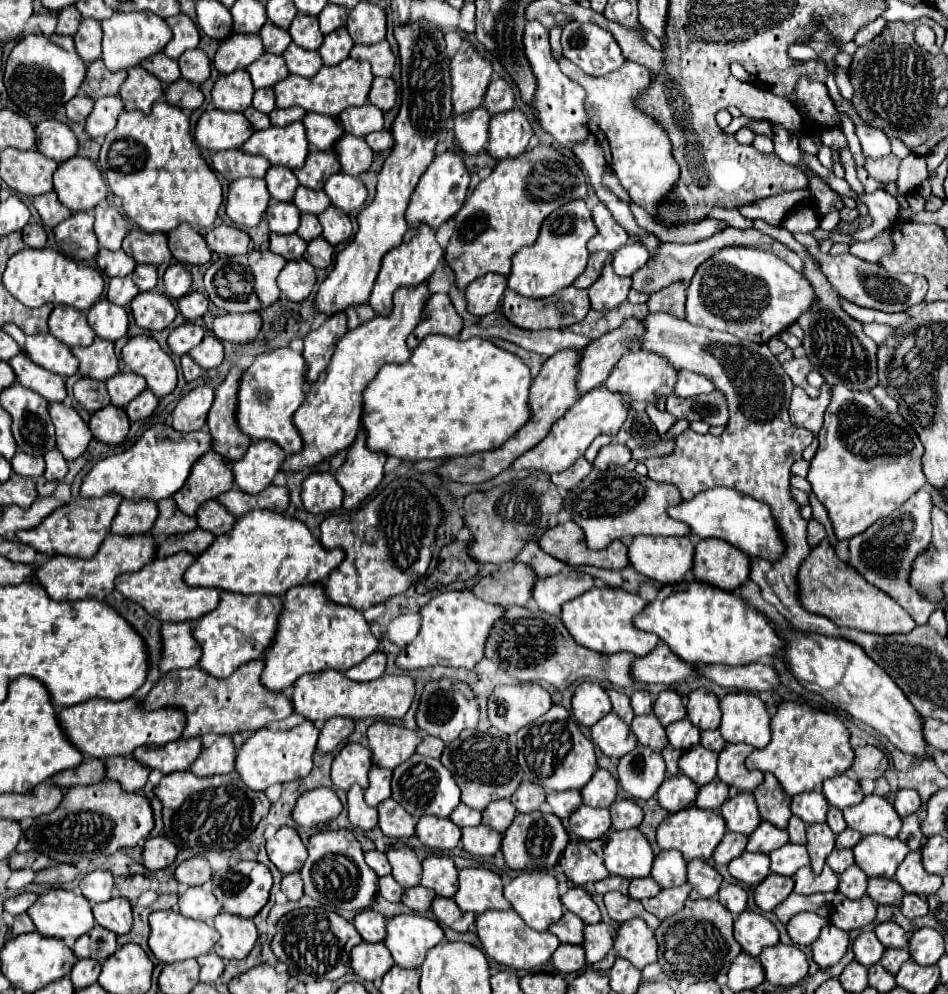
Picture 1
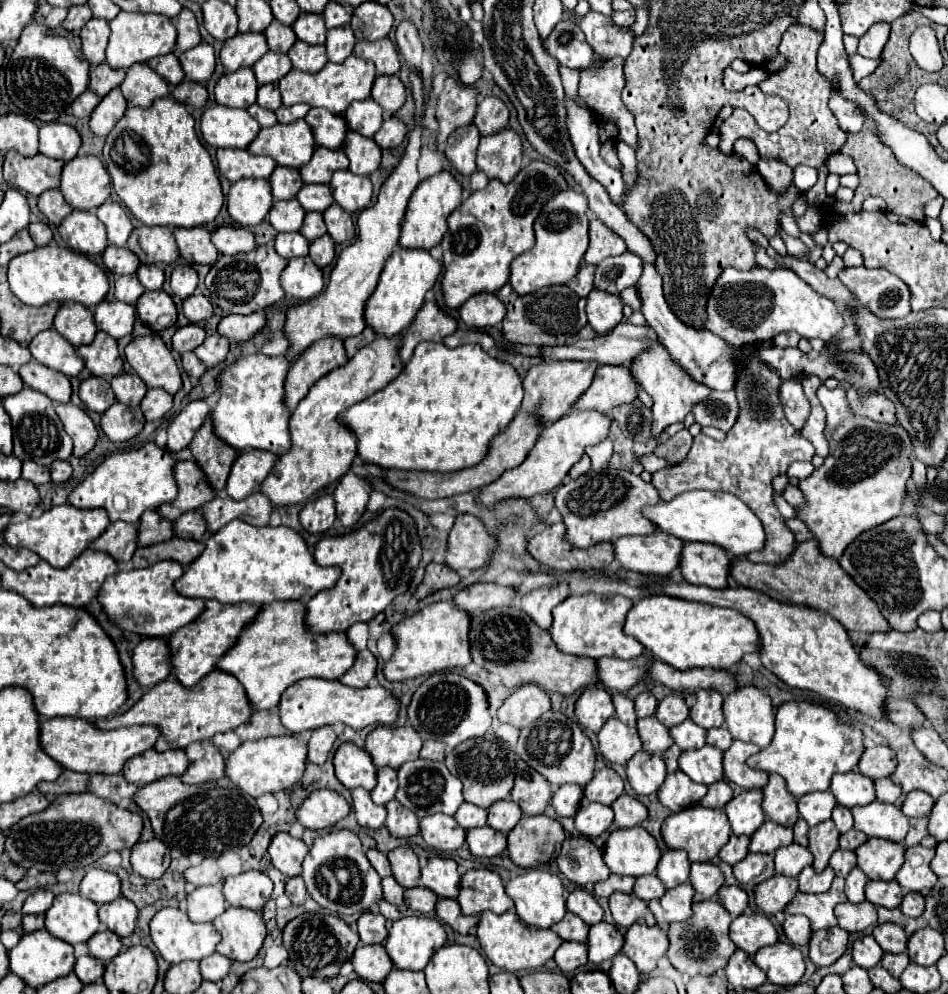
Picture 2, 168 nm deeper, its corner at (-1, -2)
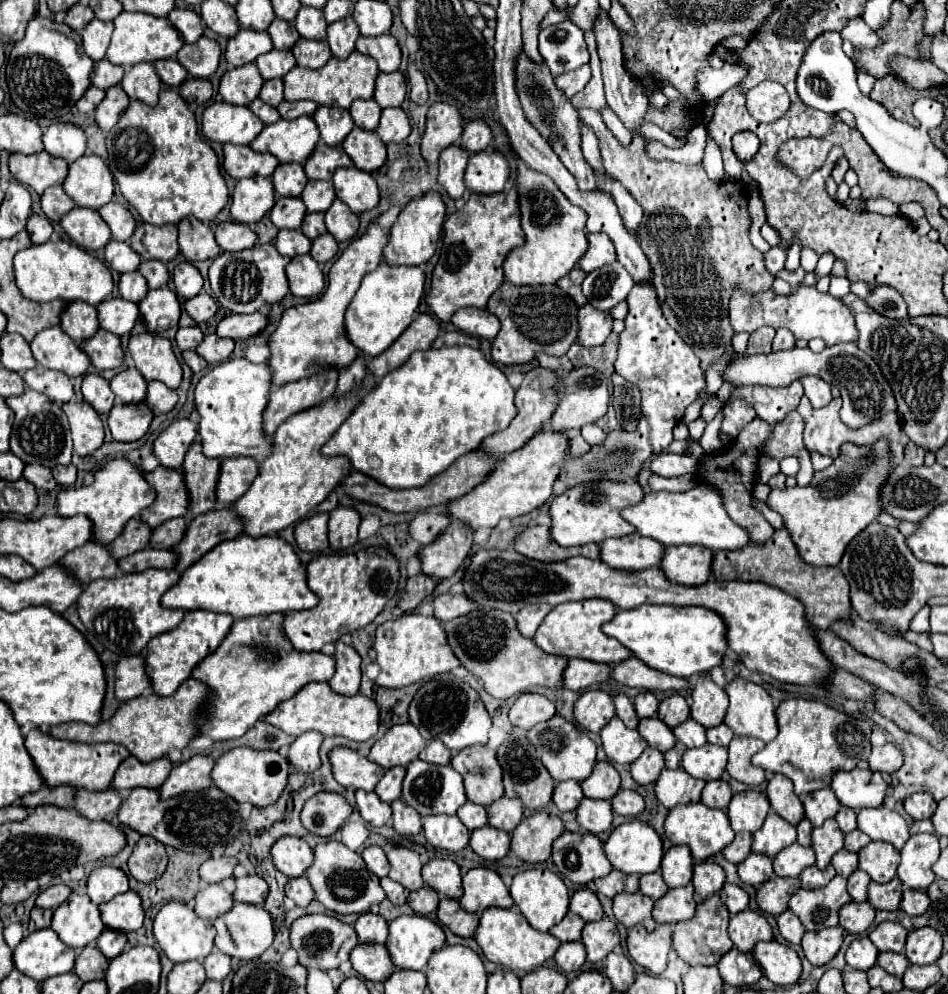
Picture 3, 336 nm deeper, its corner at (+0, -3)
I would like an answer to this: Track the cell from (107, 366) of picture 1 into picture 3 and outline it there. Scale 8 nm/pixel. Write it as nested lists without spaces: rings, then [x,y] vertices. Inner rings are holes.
[[[99,329],[91,339],[81,343],[81,349],[91,357],[91,363],[99,369],[117,369],[123,363],[121,339],[105,329]]]

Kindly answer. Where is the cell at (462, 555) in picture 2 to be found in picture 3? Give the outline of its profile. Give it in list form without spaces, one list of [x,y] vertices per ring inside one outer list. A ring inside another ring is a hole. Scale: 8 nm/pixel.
[[[455,521],[433,543],[419,551],[421,571],[435,579],[451,577],[467,557],[473,545],[471,527]]]

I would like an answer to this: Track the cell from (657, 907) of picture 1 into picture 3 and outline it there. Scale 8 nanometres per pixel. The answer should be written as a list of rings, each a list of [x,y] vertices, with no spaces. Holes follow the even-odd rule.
[[[691,883],[685,887],[669,889],[667,895],[657,899],[653,907],[653,919],[657,923],[679,923],[691,919],[693,915],[695,915],[695,899]]]

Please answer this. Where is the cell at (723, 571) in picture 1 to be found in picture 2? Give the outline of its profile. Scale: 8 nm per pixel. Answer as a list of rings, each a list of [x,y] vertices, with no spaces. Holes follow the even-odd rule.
[[[688,542],[682,550],[680,570],[690,584],[708,586],[708,588],[724,588],[730,576],[728,552],[720,546]]]

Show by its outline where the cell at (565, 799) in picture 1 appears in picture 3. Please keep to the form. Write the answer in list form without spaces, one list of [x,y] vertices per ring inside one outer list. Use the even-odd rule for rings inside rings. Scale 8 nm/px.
[[[571,779],[571,781],[563,781],[563,783],[555,785],[553,803],[561,811],[573,811],[581,799],[583,799],[583,791],[581,791],[581,785],[577,781]]]

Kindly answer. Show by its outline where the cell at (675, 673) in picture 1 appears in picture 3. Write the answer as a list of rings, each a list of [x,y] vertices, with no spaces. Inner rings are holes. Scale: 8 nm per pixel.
[[[569,659],[563,671],[563,687],[571,691],[587,689],[589,685],[601,683],[611,675],[611,667],[585,659]]]

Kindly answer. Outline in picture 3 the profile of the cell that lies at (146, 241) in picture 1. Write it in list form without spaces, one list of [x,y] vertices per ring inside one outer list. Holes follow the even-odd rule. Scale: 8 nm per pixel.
[[[147,223],[141,225],[143,227],[143,251],[145,251],[145,259],[159,259],[163,263],[171,261],[177,251],[177,225],[163,225],[163,227],[151,227]]]

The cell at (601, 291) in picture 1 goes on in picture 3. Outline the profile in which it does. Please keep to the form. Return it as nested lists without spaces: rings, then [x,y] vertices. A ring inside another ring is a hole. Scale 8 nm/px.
[[[589,303],[579,309],[577,321],[579,321],[577,343],[581,347],[597,347],[597,345],[603,345],[605,339],[611,333],[611,327],[613,327],[611,315],[593,309]]]

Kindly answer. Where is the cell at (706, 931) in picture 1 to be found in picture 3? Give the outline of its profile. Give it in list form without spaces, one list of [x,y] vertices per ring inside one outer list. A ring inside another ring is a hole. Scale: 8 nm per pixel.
[[[715,893],[713,897],[699,903],[699,921],[697,921],[697,913],[695,913],[693,919],[681,921],[675,925],[673,949],[689,965],[715,965],[723,957],[723,953],[727,953],[733,947],[733,943],[727,935],[727,925],[729,925],[729,911],[721,903],[719,893]]]

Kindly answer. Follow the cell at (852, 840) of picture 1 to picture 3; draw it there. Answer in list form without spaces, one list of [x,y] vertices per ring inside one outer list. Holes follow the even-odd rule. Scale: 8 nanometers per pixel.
[[[855,829],[855,831],[851,831],[851,833],[847,833],[845,835],[845,849],[847,851],[859,851],[861,847],[865,847],[867,843],[869,843],[871,839],[863,833],[863,831],[859,831],[859,829]]]

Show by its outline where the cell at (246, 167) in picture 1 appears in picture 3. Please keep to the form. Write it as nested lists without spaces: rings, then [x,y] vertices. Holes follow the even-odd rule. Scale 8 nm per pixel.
[[[231,143],[223,145],[223,167],[233,179],[243,179],[243,177],[253,177],[253,175],[271,177],[277,165],[279,161],[271,153],[257,153],[249,145],[231,145]]]

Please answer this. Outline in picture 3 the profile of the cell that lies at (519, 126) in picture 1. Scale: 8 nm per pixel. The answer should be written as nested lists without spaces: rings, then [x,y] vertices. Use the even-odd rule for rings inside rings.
[[[479,153],[469,157],[469,165],[465,169],[465,187],[473,193],[491,195],[503,191],[509,179],[509,163],[507,159],[493,153]]]

